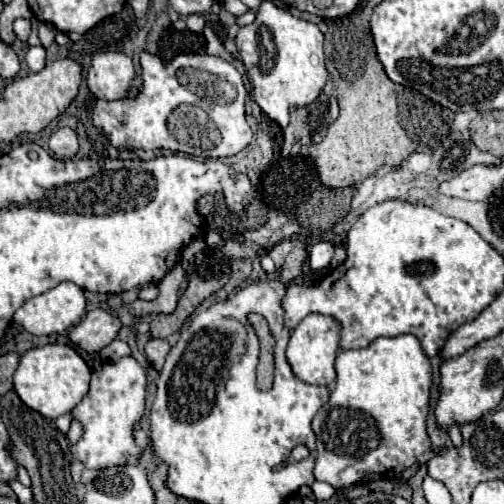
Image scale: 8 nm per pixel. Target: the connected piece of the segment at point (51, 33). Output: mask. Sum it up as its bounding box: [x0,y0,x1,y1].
[38,22,56,48]

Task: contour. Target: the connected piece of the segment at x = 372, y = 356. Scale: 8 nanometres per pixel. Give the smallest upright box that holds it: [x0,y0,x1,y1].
[312,334,432,490]

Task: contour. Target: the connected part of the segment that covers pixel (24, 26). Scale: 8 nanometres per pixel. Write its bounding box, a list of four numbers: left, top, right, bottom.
[14,20,30,42]

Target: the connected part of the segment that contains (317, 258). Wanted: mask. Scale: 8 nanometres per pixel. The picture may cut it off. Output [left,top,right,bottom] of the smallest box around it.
[308,240,336,270]

